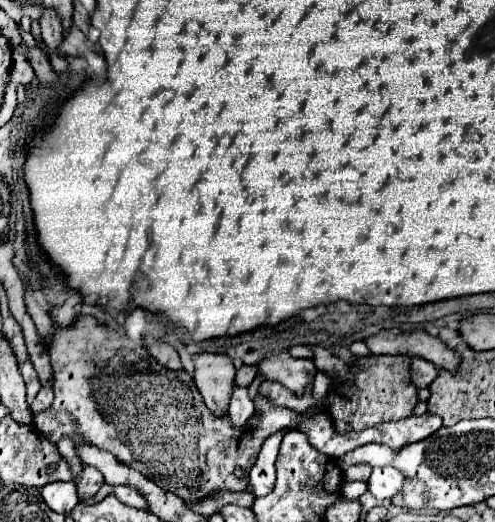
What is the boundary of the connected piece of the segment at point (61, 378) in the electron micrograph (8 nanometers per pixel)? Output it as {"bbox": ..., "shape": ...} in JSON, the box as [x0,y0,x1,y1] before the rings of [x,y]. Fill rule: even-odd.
{"bbox":[35,315,441,501],"shape":[[[77,315],[73,319],[73,323],[67,327],[53,325],[51,341],[47,347],[49,347],[49,357],[51,357],[51,367],[53,367],[55,399],[53,399],[53,405],[49,409],[45,409],[45,413],[35,413],[37,429],[51,443],[57,443],[61,439],[61,435],[73,437],[73,433],[81,433],[89,443],[97,445],[99,449],[111,451],[121,463],[125,463],[127,467],[133,467],[135,471],[141,471],[141,475],[145,475],[151,481],[155,481],[157,485],[161,485],[161,489],[171,491],[185,501],[203,499],[207,493],[221,491],[221,489],[229,489],[229,491],[247,489],[249,487],[249,471],[259,455],[263,441],[285,427],[305,431],[311,445],[331,459],[337,459],[343,453],[353,451],[355,447],[365,445],[365,443],[385,443],[397,451],[407,443],[415,443],[415,441],[429,437],[431,433],[435,433],[441,427],[441,417],[431,415],[431,413],[423,413],[421,417],[411,415],[411,417],[395,421],[395,423],[379,423],[369,429],[363,429],[361,433],[339,435],[333,431],[331,419],[321,411],[315,415],[303,417],[291,409],[285,409],[281,405],[273,405],[273,401],[269,401],[265,395],[257,395],[253,401],[255,403],[253,417],[259,419],[259,427],[255,431],[247,431],[249,425],[235,427],[231,423],[229,415],[217,417],[215,413],[211,413],[207,409],[207,405],[205,405],[201,393],[197,391],[187,369],[171,371],[165,367],[159,369],[159,367],[151,365],[147,361],[147,357],[149,357],[147,351],[127,337],[125,325],[119,321],[115,321],[115,329],[111,329],[107,323],[101,323],[93,315]],[[237,467],[243,469],[245,477],[235,475]]]}

